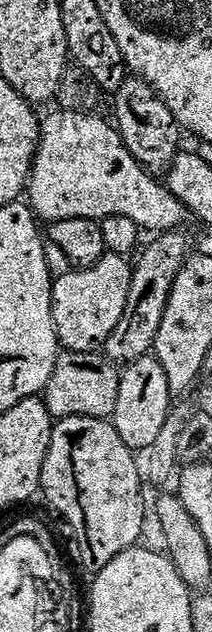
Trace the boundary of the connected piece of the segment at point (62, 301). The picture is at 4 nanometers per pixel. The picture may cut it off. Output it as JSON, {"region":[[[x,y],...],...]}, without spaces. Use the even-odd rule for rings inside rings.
{"region":[[[108,251],[96,265],[72,270],[64,277],[56,276],[51,286],[55,330],[60,337],[63,329],[75,329],[75,353],[93,353],[106,346],[109,335],[113,335],[113,327],[117,327],[121,315],[125,315],[133,284],[133,265],[126,256]]]}

